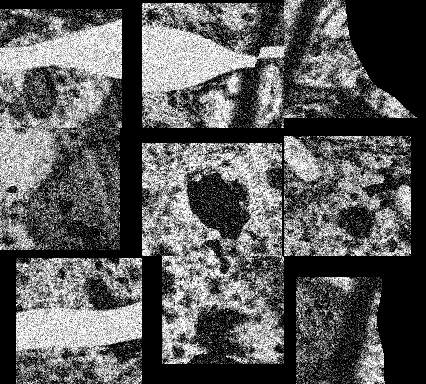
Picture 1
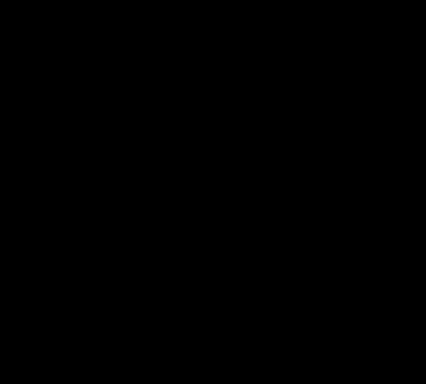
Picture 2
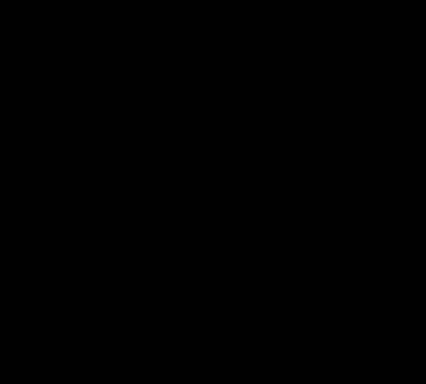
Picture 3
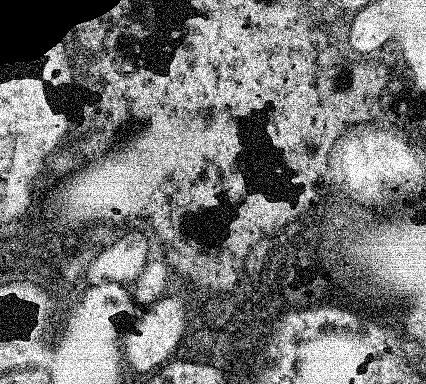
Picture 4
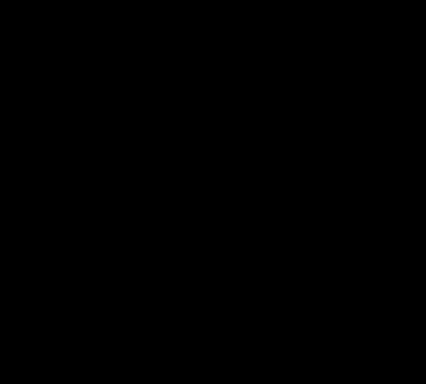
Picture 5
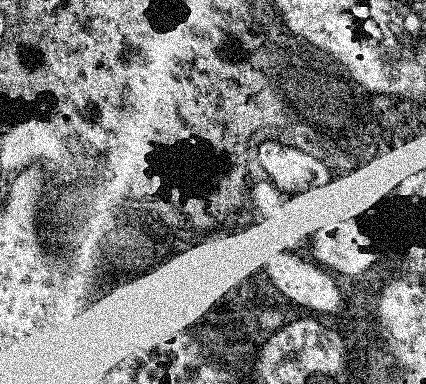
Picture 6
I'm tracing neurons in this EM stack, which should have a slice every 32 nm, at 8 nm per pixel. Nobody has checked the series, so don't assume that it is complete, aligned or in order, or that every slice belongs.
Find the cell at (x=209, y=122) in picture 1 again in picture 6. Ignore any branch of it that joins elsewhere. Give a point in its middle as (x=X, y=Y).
(x=292, y=171)

